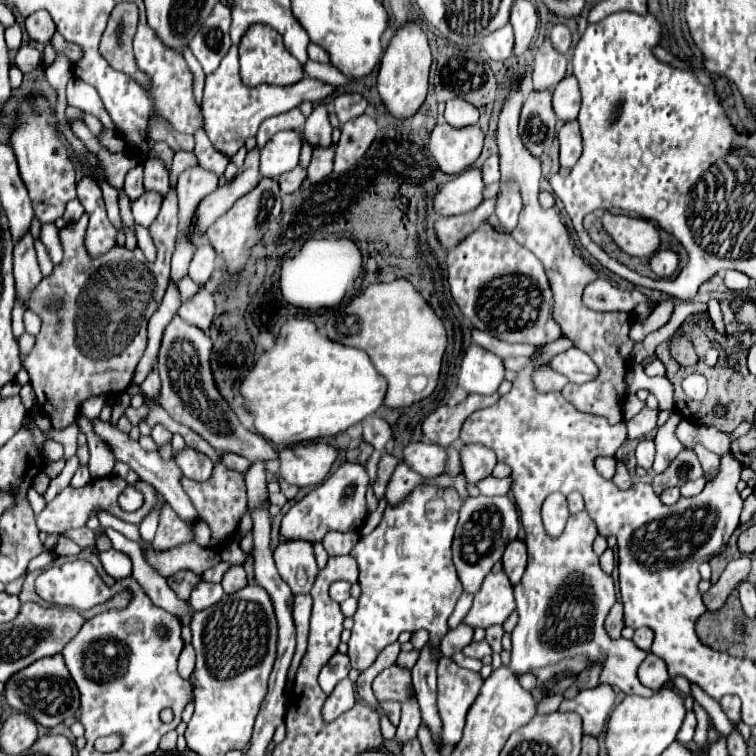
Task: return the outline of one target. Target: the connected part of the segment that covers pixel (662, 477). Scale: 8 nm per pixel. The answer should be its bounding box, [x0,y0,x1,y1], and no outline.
[653,450,703,494]

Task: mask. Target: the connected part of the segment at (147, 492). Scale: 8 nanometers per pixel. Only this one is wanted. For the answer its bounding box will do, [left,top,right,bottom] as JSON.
[36,474,159,534]

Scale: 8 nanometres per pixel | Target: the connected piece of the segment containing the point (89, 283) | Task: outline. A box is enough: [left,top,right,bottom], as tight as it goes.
[23,192,177,430]

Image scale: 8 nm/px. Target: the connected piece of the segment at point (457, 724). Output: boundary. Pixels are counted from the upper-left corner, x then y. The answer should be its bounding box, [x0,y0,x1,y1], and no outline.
[437,658,483,746]

